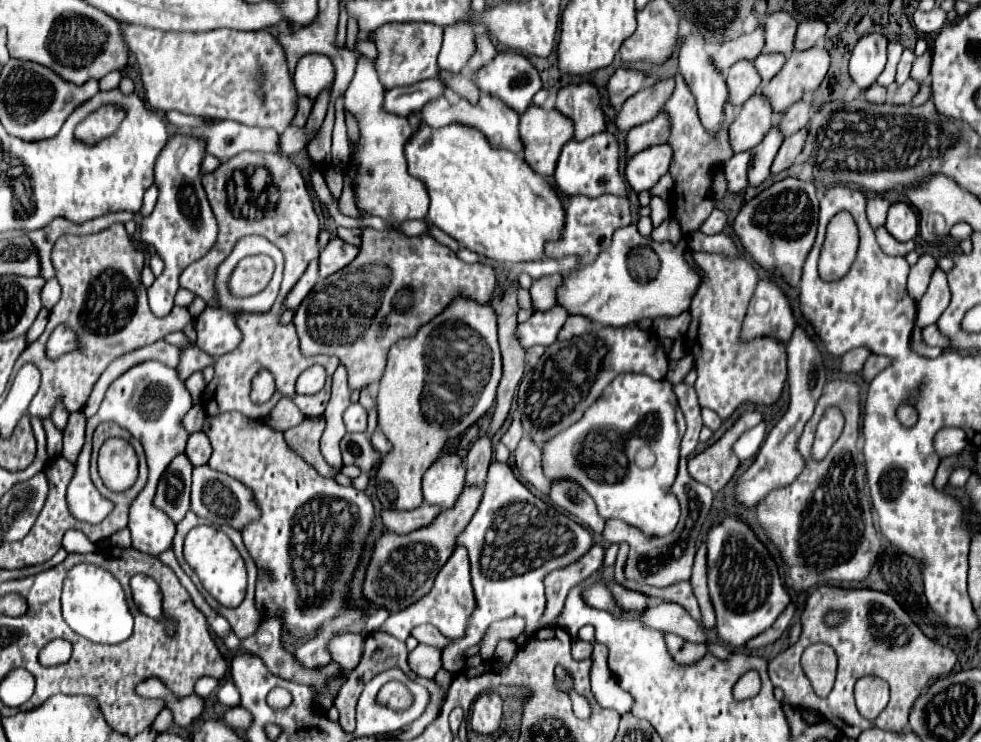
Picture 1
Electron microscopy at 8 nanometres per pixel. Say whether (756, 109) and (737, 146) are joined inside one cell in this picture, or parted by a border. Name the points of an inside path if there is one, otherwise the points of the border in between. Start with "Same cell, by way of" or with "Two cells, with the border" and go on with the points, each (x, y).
Same cell, by way of (746, 128)

